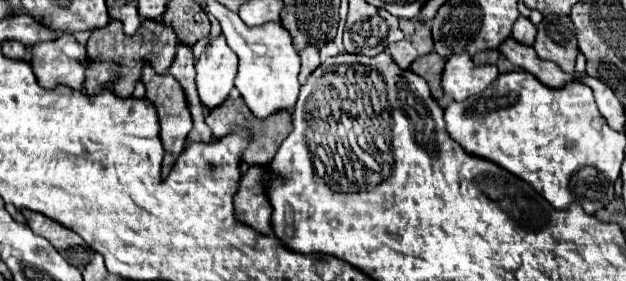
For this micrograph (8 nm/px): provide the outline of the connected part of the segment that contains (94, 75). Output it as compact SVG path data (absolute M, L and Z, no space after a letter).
M113 19L109 25L91 31L91 37L87 41L87 55L91 57L93 63L91 69L87 69L85 89L87 93L99 93L103 87L107 87L121 97L133 95L143 65L151 63L157 73L165 73L175 57L175 47L177 47L175 31L171 29L171 25L165 25L163 21L145 19L135 35L125 35L119 19Z

